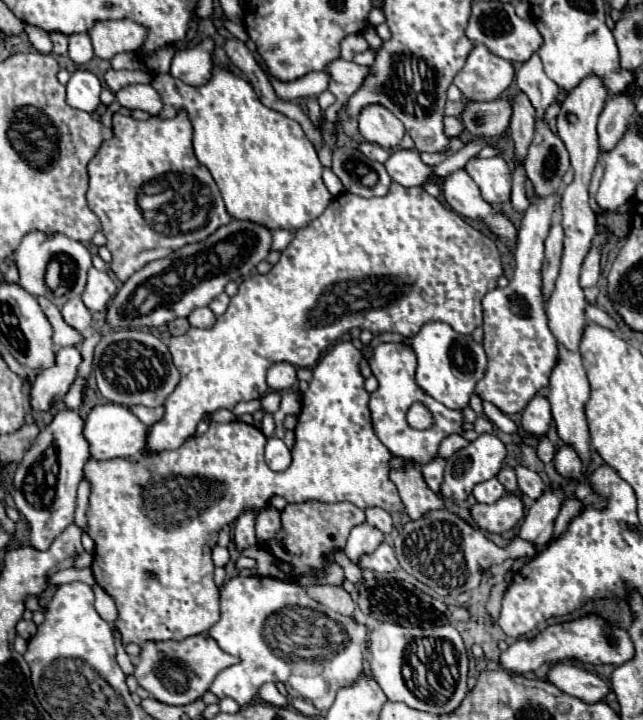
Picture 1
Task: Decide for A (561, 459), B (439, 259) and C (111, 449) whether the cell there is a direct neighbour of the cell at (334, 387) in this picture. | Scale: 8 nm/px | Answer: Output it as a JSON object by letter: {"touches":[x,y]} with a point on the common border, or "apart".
{"A":"apart","B":{"touches":[169,449]},"C":{"touches":[115,458]}}

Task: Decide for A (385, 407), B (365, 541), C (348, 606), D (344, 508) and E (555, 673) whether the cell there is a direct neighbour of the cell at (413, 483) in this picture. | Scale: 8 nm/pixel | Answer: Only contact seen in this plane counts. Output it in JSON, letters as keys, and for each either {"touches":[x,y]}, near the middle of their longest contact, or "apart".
{"A":{"touches":[406,460]},"B":"apart","C":"apart","D":"apart","E":"apart"}

